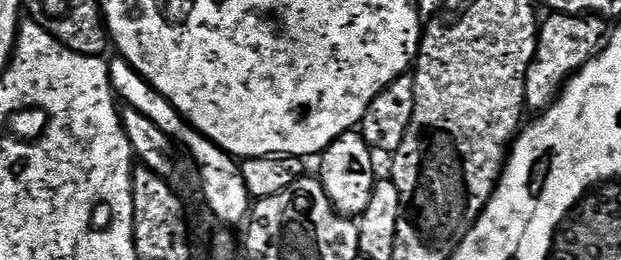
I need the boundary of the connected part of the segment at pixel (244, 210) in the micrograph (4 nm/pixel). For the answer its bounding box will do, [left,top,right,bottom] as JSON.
[108,57,252,227]

